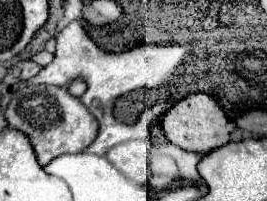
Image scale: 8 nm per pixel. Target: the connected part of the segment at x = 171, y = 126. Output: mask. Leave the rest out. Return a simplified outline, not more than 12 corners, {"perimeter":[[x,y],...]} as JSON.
{"perimeter":[[207,93],[175,103],[165,137],[193,153],[229,143],[235,129]]}

